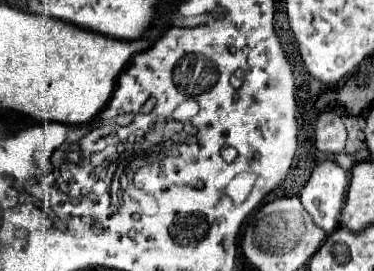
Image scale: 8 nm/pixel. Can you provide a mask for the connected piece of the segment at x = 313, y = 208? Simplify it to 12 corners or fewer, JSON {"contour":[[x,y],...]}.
{"contour":[[326,159],[300,193],[326,233],[338,227],[348,171]]}

